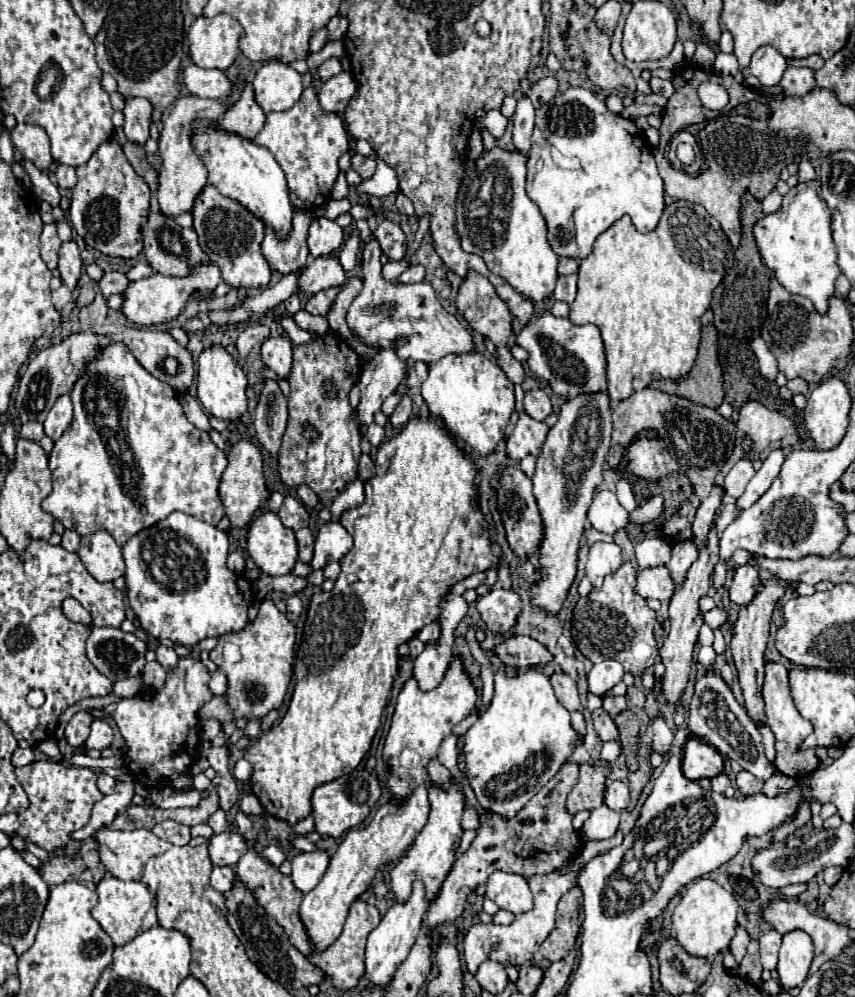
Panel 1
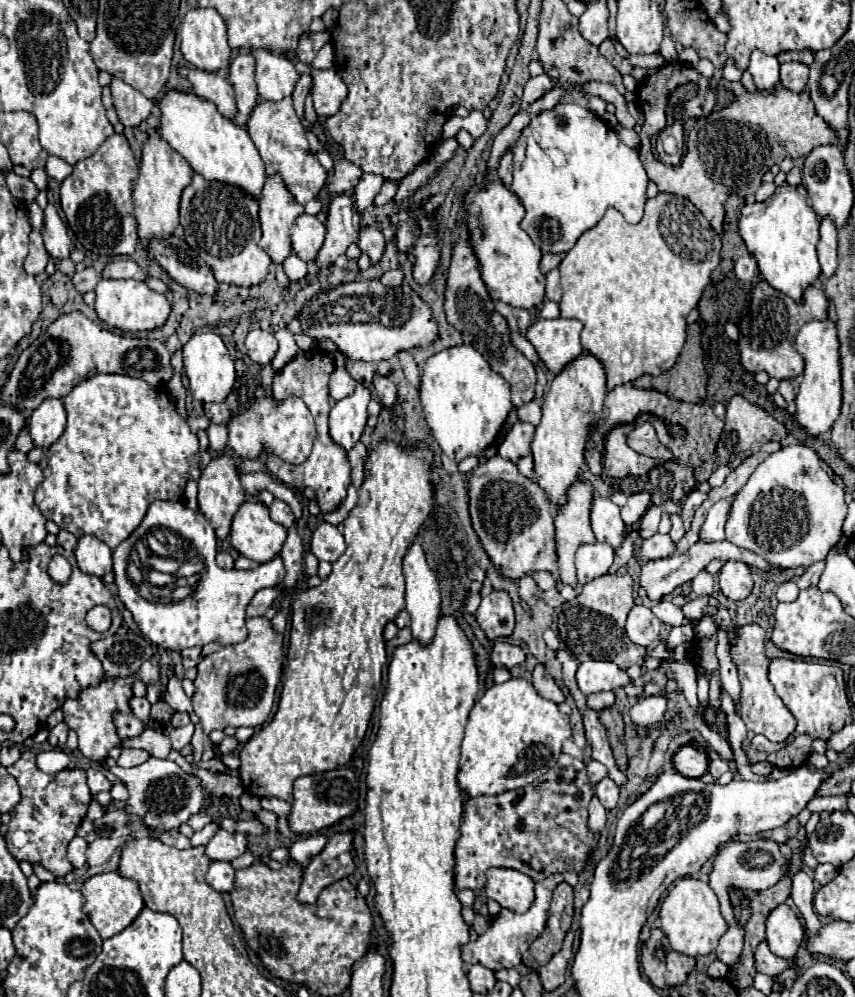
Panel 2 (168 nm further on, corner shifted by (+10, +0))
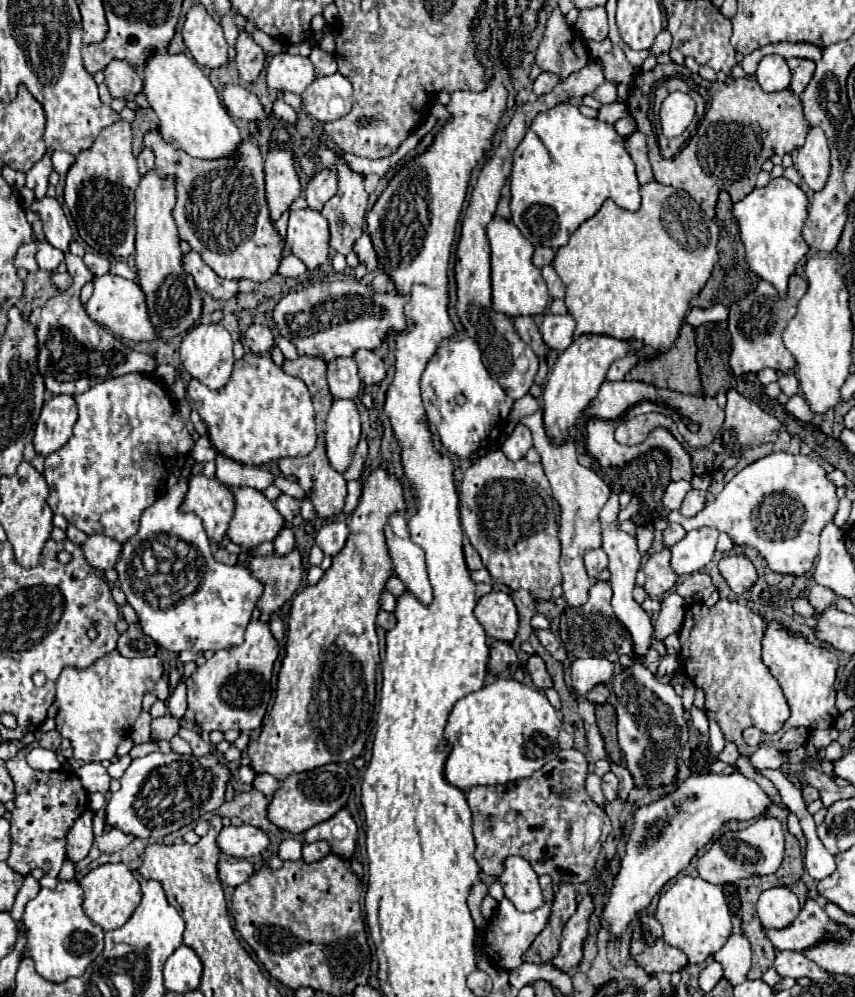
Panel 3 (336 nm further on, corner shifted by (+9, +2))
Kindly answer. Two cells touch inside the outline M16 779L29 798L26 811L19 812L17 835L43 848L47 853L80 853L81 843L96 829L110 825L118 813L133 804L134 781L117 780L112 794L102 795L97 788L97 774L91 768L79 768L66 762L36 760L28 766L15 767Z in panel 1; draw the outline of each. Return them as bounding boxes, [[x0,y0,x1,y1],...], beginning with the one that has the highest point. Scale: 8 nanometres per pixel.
[[15,759,103,854],[71,780,136,843]]

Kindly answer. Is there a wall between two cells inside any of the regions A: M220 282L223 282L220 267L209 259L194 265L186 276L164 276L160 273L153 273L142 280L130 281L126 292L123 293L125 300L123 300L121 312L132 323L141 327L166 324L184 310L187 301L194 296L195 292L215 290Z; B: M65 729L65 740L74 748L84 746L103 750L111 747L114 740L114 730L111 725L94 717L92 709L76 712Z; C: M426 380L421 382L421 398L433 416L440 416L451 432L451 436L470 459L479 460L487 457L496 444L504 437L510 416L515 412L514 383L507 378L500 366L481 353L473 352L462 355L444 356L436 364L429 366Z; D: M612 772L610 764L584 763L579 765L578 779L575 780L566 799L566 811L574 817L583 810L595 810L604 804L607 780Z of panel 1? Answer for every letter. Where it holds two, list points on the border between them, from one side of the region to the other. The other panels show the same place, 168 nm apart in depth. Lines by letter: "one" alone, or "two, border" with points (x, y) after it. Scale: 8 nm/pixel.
A: one
B: two, border (95, 717), (90, 724), (89, 733), (84, 745)
C: one
D: one

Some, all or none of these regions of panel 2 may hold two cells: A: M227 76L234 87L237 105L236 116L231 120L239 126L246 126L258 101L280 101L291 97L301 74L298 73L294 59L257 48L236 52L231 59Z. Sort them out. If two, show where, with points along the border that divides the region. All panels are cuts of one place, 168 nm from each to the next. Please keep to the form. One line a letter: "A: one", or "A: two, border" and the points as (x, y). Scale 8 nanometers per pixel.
A: two, border (251, 51), (251, 55), (255, 60), (254, 78), (257, 94), (260, 99)

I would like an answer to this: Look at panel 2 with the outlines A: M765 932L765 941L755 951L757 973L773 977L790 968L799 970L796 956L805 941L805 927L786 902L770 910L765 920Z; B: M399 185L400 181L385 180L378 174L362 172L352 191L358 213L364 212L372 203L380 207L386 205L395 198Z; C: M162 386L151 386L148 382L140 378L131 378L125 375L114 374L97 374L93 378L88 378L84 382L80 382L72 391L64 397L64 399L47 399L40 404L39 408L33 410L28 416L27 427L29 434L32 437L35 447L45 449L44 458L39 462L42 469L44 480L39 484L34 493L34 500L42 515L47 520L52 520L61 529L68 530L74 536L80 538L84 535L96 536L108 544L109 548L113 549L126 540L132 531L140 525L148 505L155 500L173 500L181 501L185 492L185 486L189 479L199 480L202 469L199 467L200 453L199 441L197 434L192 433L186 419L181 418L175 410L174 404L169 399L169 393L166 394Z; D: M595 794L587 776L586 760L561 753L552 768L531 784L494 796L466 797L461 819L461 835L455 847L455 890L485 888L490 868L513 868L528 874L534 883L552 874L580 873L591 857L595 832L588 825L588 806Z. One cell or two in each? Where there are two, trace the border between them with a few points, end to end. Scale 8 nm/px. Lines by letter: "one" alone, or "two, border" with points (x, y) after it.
A: two, border (766, 941), (769, 948), (777, 955), (795, 959)
B: two, border (385, 180), (379, 191), (373, 202)
C: two, border (63, 399), (66, 425), (57, 440), (45, 449)
D: one

